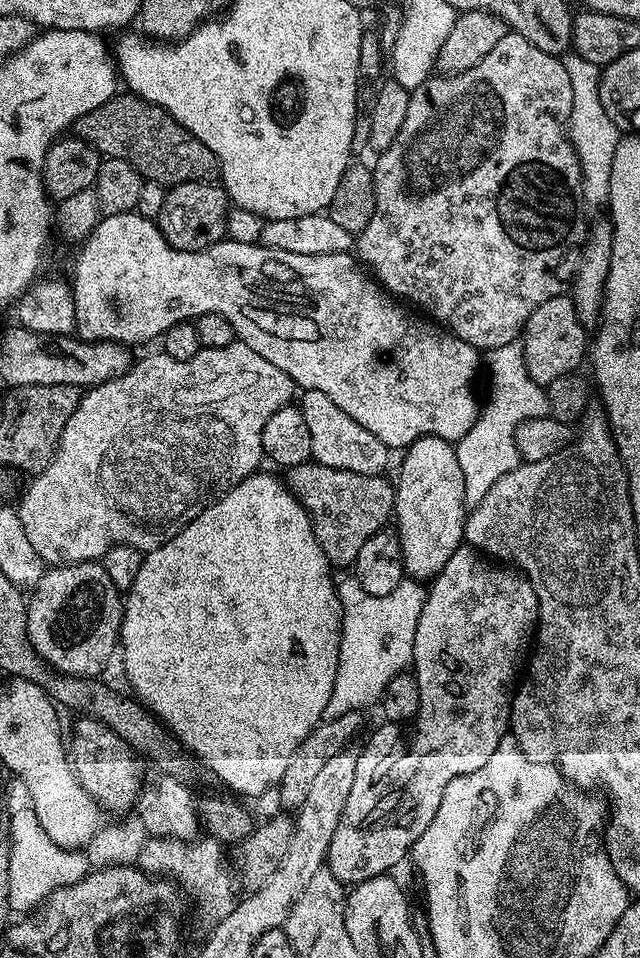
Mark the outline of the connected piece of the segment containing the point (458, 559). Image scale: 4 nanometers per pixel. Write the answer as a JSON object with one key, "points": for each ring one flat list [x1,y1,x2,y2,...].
{"points":[[461,546,458,550,454,550,454,554,450,554,450,562,446,562,446,566,442,566,442,570,431,581,427,593,428,597,422,606,422,618,418,618,416,651,414,653,414,675,420,691,418,714,415,720,411,721,410,726,405,726,400,722,381,723,380,732,374,733,369,738,368,749,357,755,354,787,350,789,350,798,346,798,346,810,342,810,342,822,338,822,338,830,334,830,334,838,330,842,326,866,345,886,355,886,361,884,363,880,391,873,393,871,391,868,403,856,405,859,409,855,410,850,418,842,420,835,426,830,426,826,430,826,430,822,434,822,434,814,438,814,438,806,442,802,442,794,446,790,446,786,452,784,455,776,473,773,474,770,481,769,486,762,490,762,490,754,494,754,494,750,498,750,498,746,510,732,510,717,512,714,510,697,513,695,514,685,518,680,516,667,519,666,520,659,522,659,521,664,525,659,530,648,530,637,535,633,540,619,540,603,534,586,528,581,528,577,515,567,501,566,499,563,485,558,475,548]]}

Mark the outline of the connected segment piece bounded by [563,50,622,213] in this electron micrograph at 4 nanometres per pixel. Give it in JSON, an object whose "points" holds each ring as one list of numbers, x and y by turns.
{"points":[[574,50,563,57,563,62,566,66,566,74,570,74,570,91,573,94,566,131,580,159,580,169,584,179,583,205,589,213,596,212,599,208,601,211,608,201,610,166,614,166,614,150,618,150,622,132,618,125,610,122,610,114,606,114,606,110,602,107,602,98,598,96,601,65,586,62,586,58,582,58]]}

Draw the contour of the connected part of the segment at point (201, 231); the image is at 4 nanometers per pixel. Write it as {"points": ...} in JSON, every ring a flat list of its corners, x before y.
{"points":[[203,180,182,182,171,185,165,192,168,193,165,194,164,205,160,208,158,227,166,242,174,246,174,250,197,252,225,239,230,201,227,192,219,183]]}

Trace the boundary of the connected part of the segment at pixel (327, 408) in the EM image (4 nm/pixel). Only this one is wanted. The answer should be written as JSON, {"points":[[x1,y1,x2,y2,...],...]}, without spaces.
{"points":[[322,390,305,391,299,397,298,406,302,410,302,418,306,418,306,427,310,429,310,450,315,463,334,470,350,470,363,476,378,476,385,471,389,448,378,442,378,438,370,434,366,426,358,426,358,422,354,422,346,410,334,406,334,402,330,402]]}

